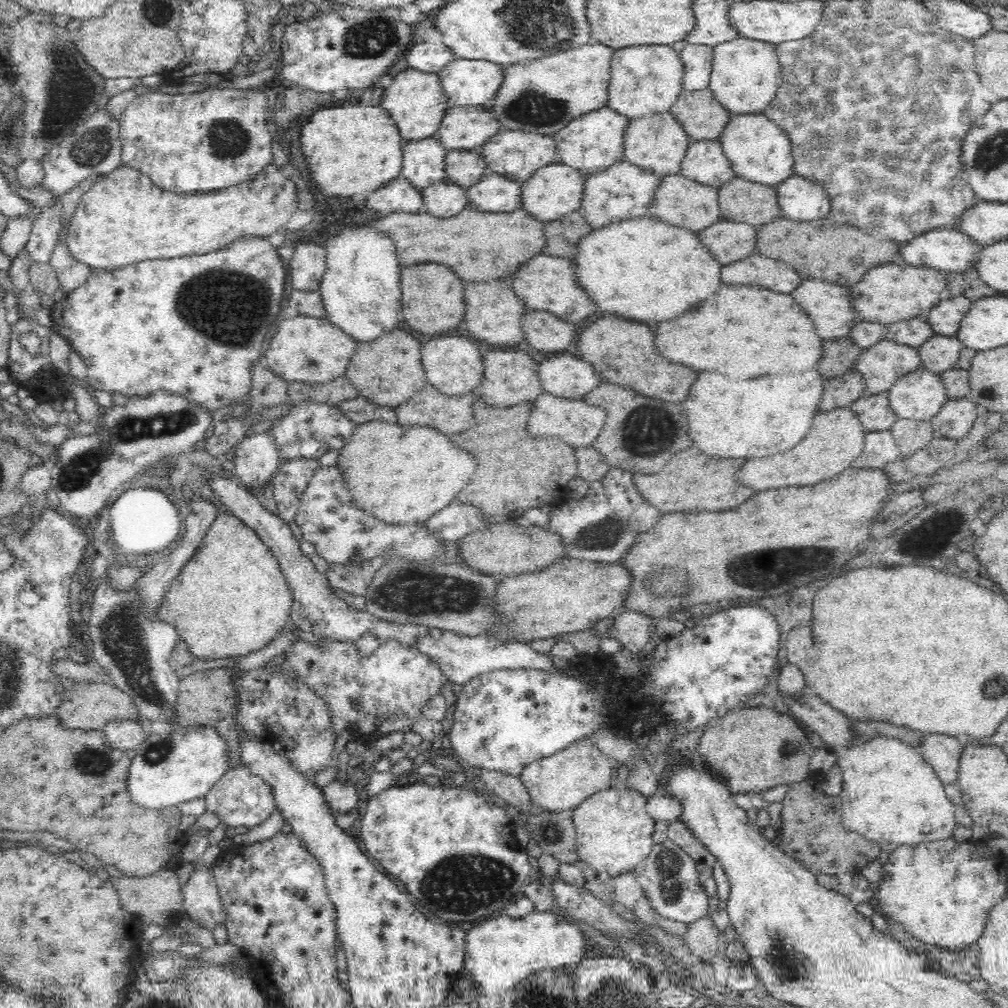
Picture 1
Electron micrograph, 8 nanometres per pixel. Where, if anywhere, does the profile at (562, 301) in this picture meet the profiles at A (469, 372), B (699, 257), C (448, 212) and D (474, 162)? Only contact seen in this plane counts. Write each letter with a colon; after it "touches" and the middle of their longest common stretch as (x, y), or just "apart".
A: apart
B: touches (580, 287)
C: apart
D: apart

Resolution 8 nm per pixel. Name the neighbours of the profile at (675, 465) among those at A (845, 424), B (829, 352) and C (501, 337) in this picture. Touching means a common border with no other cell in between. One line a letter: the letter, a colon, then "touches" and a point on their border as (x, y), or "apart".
A: touches (737, 482)
B: apart
C: apart

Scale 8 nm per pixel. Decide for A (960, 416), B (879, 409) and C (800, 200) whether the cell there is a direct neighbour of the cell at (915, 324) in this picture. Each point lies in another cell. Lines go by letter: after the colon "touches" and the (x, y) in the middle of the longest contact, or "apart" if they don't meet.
A: apart
B: apart
C: apart

